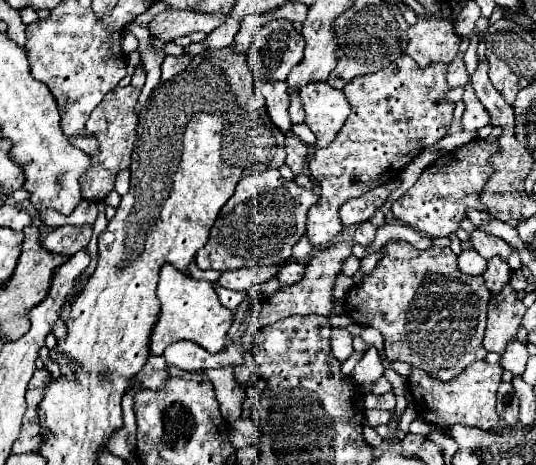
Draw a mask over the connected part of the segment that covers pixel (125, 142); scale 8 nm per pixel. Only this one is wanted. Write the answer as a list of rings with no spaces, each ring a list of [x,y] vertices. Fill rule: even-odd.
[[[115,87],[111,93],[103,97],[103,101],[93,109],[87,129],[89,133],[99,141],[101,151],[97,157],[91,157],[91,167],[85,177],[81,177],[81,193],[87,201],[103,201],[115,185],[115,175],[121,169],[127,169],[131,163],[131,151],[135,145],[135,127],[137,127],[137,115],[135,115],[135,103],[139,97],[139,89],[135,87]]]

